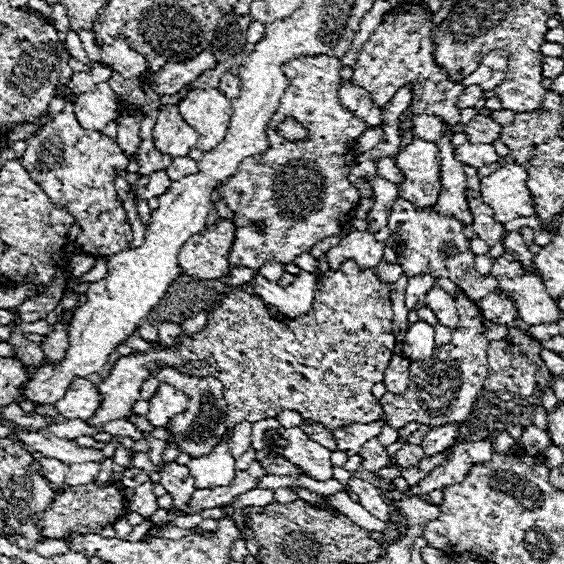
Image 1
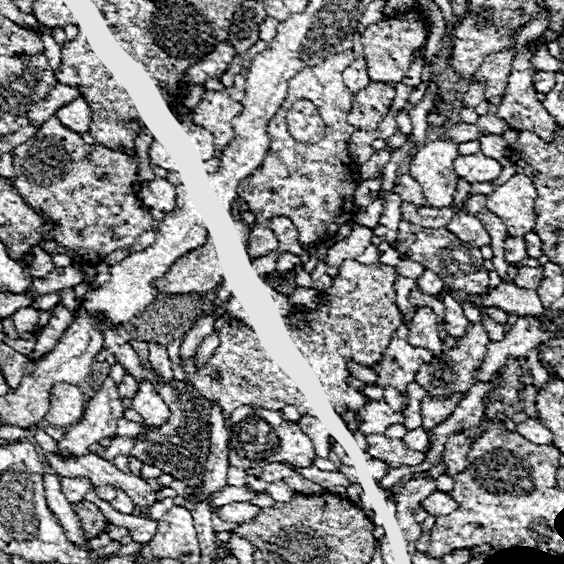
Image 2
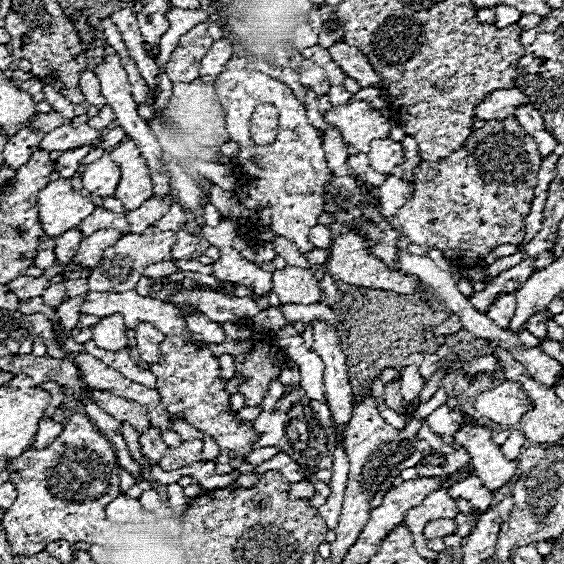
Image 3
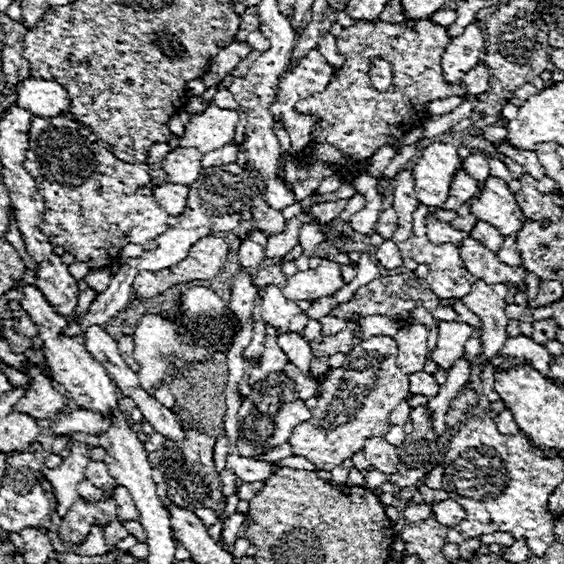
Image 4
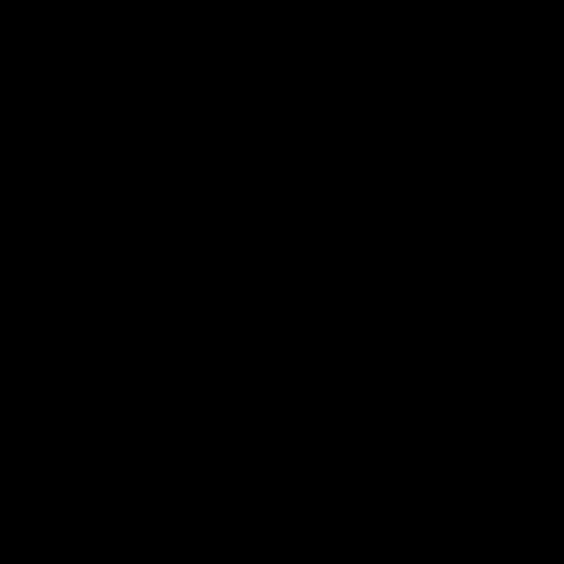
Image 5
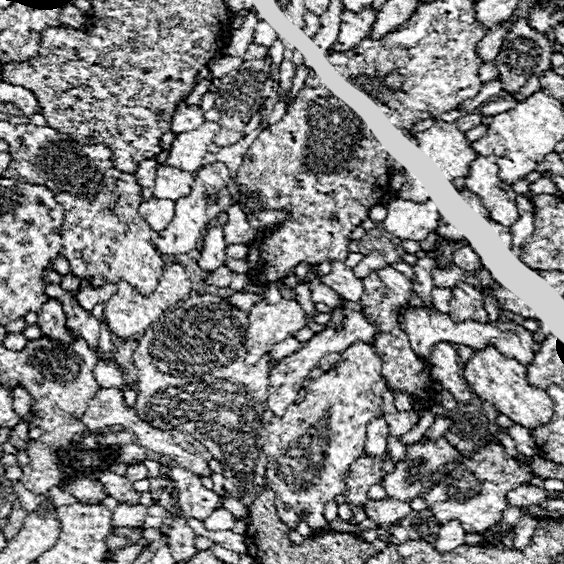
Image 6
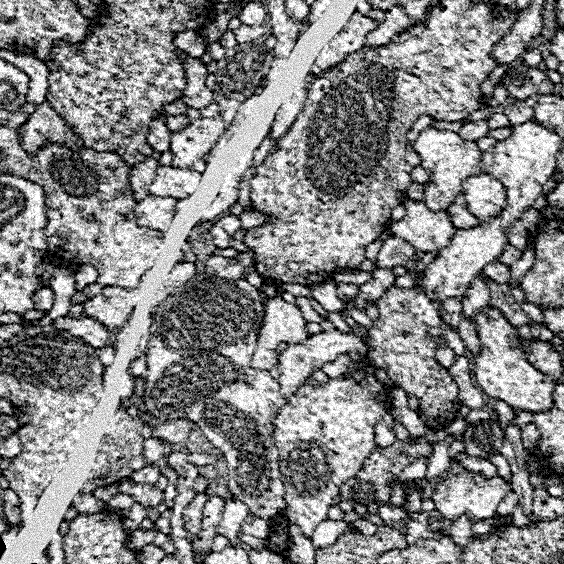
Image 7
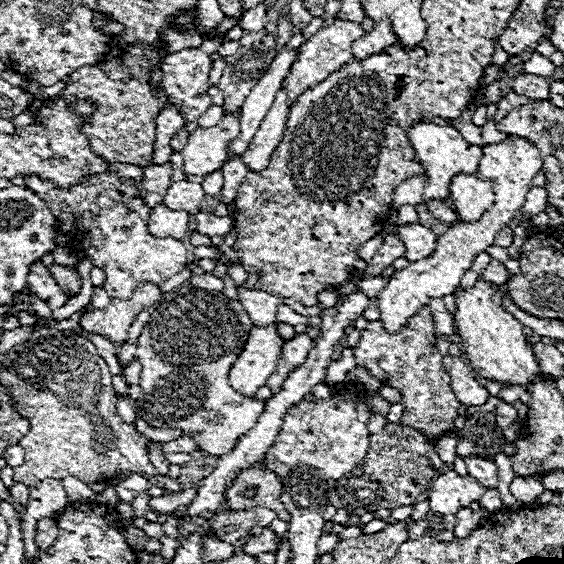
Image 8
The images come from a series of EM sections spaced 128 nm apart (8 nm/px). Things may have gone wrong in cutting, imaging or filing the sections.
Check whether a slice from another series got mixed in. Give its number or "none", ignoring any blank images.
none

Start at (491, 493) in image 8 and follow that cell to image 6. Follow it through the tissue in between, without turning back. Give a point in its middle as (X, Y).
(527, 495)

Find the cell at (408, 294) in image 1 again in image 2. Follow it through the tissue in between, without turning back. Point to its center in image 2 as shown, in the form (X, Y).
(429, 283)

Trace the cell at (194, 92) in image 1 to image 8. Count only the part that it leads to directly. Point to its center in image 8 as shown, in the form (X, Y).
(206, 150)

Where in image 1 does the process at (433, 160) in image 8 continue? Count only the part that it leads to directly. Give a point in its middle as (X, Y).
(418, 160)

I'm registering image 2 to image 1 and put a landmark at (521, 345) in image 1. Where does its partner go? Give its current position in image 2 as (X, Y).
(528, 344)

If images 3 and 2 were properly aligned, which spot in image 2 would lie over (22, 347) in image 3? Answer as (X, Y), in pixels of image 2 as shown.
(546, 344)

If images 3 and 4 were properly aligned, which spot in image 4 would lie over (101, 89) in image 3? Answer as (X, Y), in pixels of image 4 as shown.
(461, 91)

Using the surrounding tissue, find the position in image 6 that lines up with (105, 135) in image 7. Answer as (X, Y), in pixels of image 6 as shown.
(109, 143)

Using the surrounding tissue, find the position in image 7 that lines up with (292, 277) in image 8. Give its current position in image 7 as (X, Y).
(302, 274)

